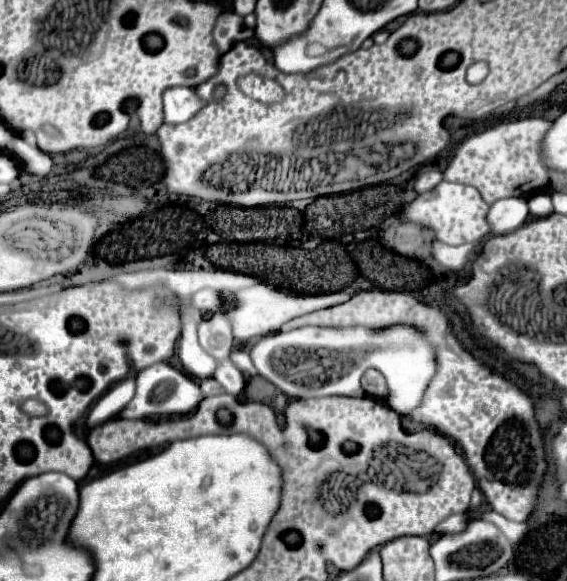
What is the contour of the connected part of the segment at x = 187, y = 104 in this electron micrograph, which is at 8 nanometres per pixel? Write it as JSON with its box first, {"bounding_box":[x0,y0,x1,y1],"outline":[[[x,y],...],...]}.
{"bounding_box":[164,88,204,124],"outline":[[[168,88],[168,92],[164,92],[164,124],[182,124],[190,120],[202,106],[204,100],[200,100],[192,88]]]}

